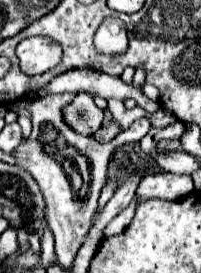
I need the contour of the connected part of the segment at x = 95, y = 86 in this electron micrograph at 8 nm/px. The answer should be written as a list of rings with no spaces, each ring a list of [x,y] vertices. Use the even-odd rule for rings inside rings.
[[[95,69],[67,71],[55,77],[45,89],[39,91],[39,95],[35,98],[41,99],[46,95],[59,93],[89,93],[89,95],[99,95],[103,99],[119,99],[119,101],[133,97],[139,103],[139,107],[143,107],[145,111],[159,109],[159,105],[153,105],[153,101],[141,93],[141,87],[135,89],[133,85],[125,85],[121,79],[115,79]]]

